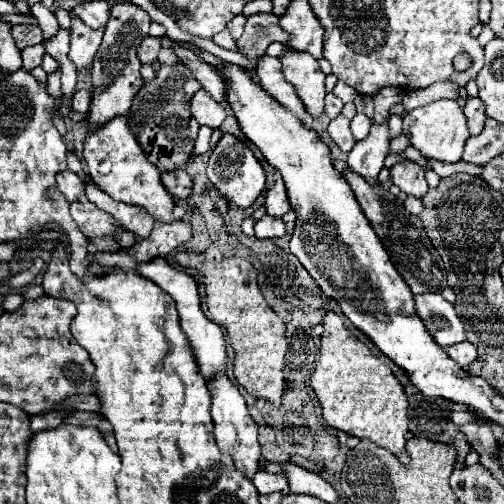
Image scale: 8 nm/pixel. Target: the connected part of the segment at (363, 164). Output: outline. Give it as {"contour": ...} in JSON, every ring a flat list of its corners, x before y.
{"contour":[[388,120,376,124,372,122,370,134,356,142,352,152,348,154,348,168,366,178,370,184,378,182,378,172,384,166,384,156,390,150,390,130]]}

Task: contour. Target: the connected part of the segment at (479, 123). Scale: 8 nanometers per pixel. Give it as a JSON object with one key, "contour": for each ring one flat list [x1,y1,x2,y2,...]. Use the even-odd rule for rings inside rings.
{"contour":[[475,79,470,80,465,88,469,96,464,102,464,114,468,118,470,134,476,136,476,134,482,132,488,116,486,116,486,108,482,108,482,100,478,100,478,87]]}

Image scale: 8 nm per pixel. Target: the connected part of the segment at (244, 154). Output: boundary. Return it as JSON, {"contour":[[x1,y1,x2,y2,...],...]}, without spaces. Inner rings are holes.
{"contour":[[224,134,220,138,218,146,212,150,206,174,208,174,210,182,220,190,220,194,226,200,232,200,240,208,248,208,264,192,264,186,266,186,266,172,264,172,260,160,254,156,252,148,244,140,232,136,232,134]]}

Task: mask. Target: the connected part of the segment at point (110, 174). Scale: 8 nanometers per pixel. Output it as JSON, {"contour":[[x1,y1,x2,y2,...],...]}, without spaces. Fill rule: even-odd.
{"contour":[[116,116,114,120,108,120,108,124,102,124,96,130,88,132,84,140,84,160,90,178,114,200,122,200,126,204,138,204,146,208,156,220,164,222,174,220,172,214,174,198,170,196,170,192,166,192,166,188,162,188,158,168,154,168,154,164,150,164,150,160,142,152,138,136,130,132,126,116]]}

